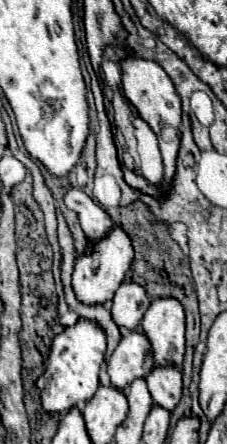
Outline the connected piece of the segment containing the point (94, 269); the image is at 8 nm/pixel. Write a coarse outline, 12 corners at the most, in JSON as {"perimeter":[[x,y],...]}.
{"perimeter":[[121,228],[77,258],[73,290],[87,306],[121,286],[133,246]]}

